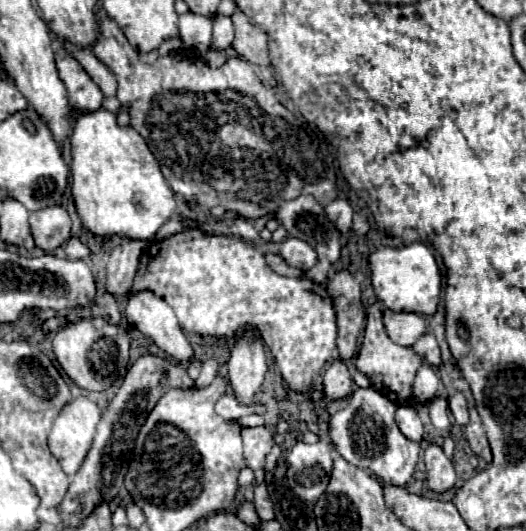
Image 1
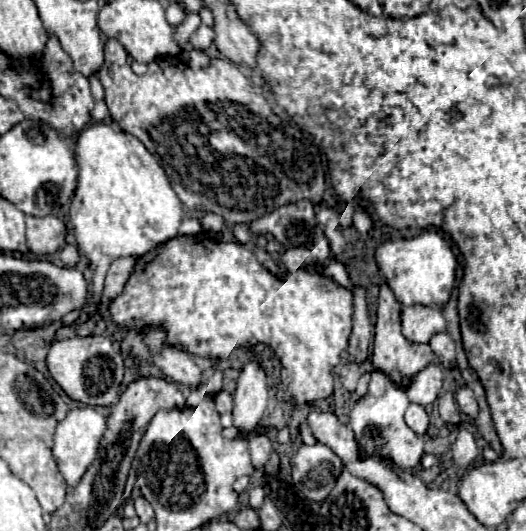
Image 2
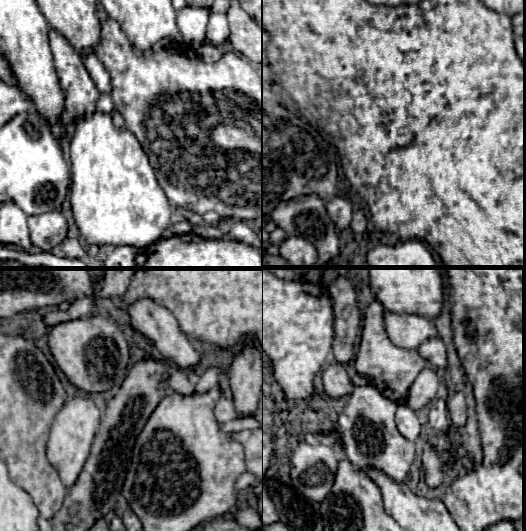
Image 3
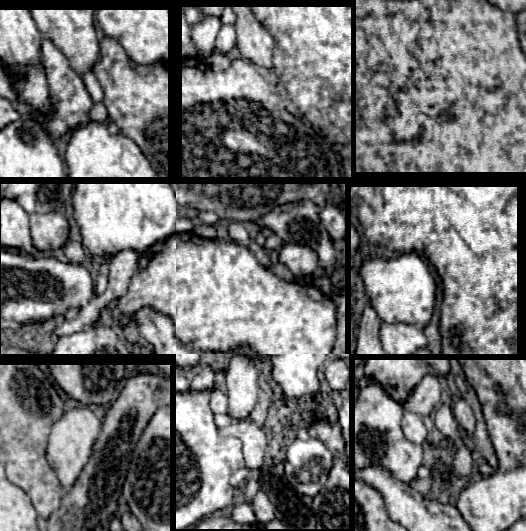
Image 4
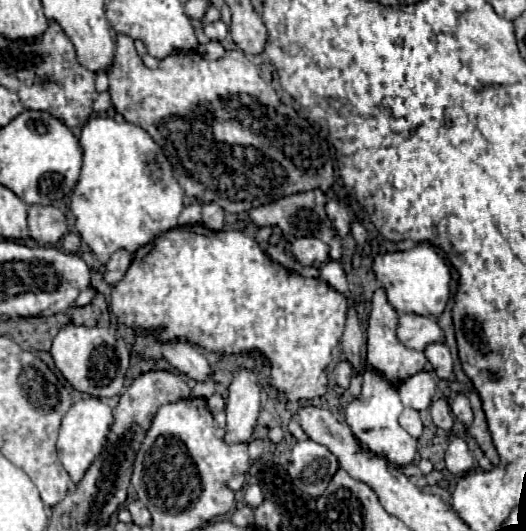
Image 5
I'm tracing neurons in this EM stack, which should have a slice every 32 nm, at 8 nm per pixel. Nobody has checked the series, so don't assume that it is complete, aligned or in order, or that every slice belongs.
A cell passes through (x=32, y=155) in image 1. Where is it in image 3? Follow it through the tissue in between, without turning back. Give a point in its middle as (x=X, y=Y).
(x=27, y=167)

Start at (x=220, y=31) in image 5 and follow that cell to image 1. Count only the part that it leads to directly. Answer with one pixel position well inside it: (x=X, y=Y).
(x=224, y=30)

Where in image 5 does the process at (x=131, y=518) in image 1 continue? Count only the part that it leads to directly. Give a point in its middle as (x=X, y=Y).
(x=140, y=515)

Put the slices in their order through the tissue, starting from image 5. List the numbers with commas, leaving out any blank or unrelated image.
5, 2, 4, 3, 1

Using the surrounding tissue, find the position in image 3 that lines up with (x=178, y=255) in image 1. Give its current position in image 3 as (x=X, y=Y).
(x=175, y=259)

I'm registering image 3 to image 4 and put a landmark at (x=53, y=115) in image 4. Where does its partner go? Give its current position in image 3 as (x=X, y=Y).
(x=59, y=106)

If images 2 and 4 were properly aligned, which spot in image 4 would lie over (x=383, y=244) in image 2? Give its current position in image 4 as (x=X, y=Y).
(x=370, y=264)

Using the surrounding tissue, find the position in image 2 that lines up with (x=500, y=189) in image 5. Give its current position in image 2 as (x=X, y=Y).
(x=512, y=174)

